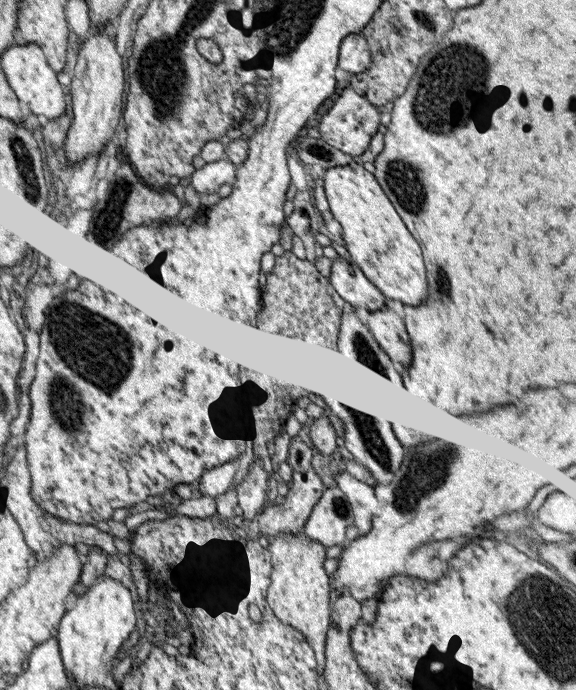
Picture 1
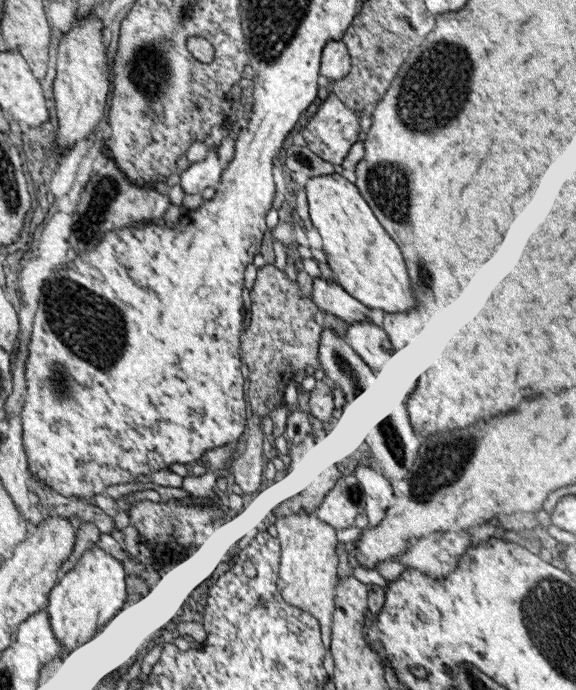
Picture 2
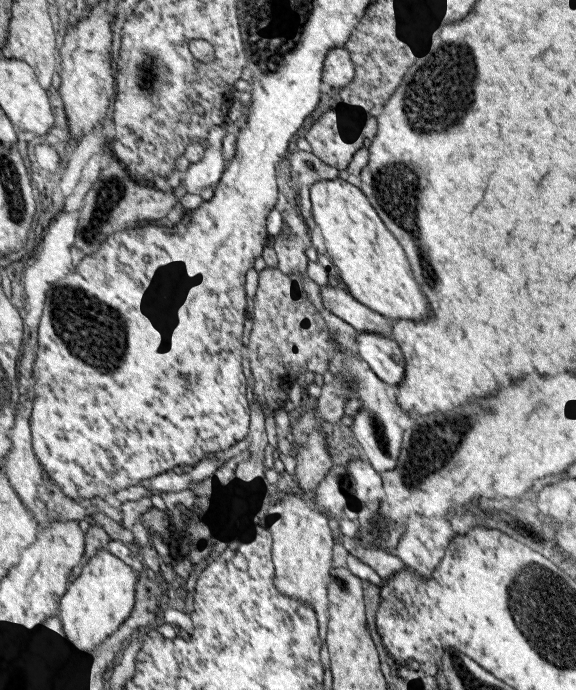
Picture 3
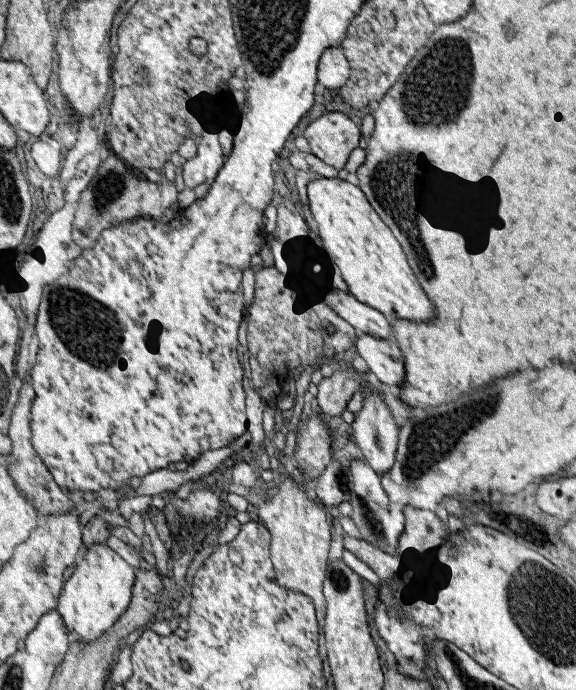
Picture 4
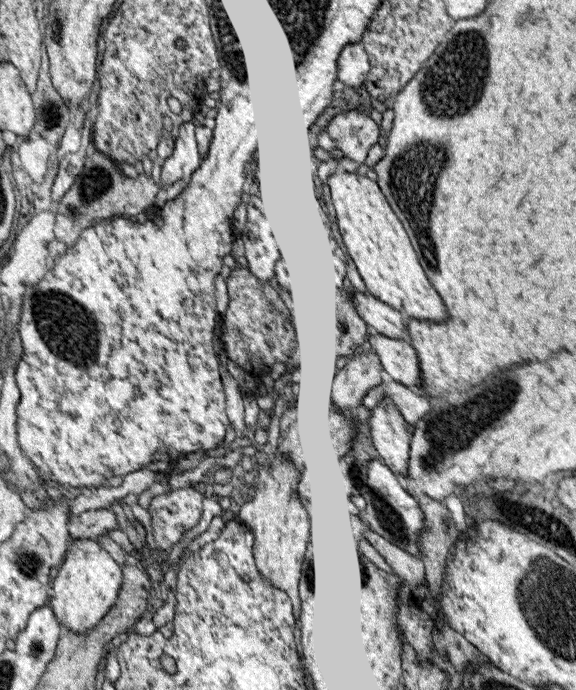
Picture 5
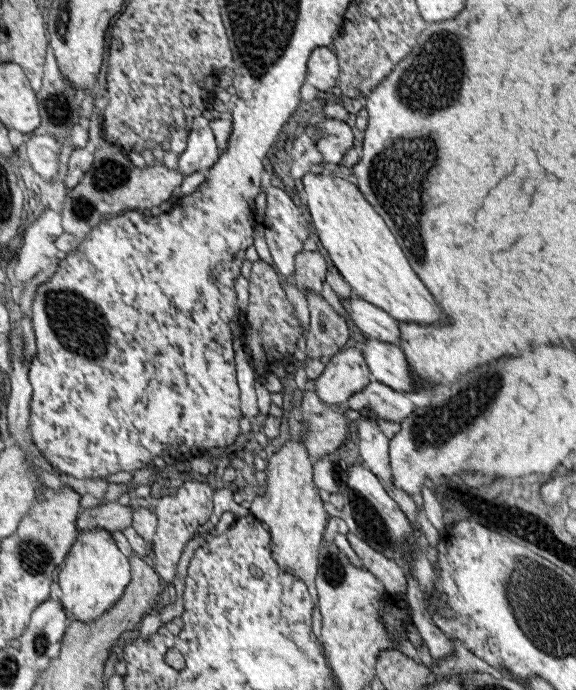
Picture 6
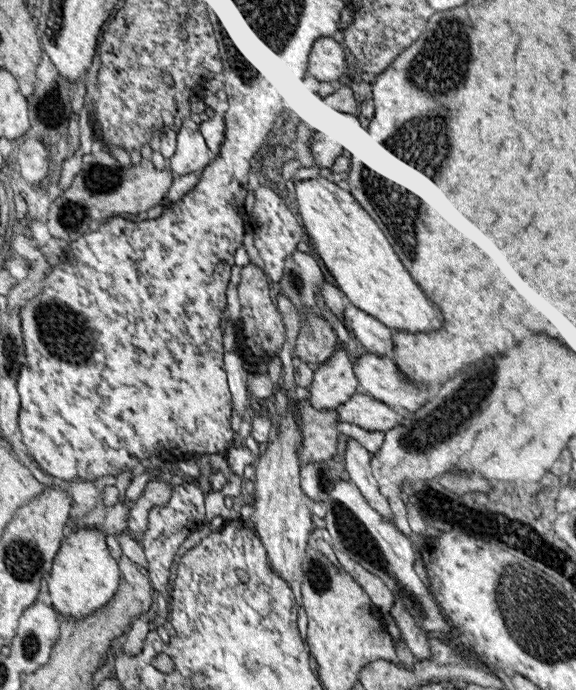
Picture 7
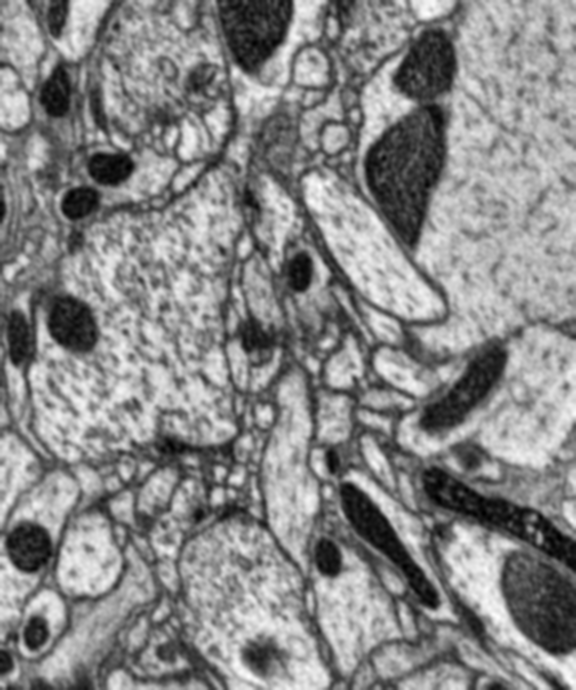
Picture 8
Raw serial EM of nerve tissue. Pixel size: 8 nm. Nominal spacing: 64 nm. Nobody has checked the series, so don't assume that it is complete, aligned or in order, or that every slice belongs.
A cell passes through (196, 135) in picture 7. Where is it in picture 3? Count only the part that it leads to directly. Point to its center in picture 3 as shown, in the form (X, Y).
(208, 174)

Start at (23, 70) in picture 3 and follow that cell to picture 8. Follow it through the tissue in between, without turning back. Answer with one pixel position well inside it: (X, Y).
(0, 88)

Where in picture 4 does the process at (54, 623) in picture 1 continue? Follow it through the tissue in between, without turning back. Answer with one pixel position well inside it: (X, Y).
(32, 584)

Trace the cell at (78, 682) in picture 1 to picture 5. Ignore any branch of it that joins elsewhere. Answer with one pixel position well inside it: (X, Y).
(88, 587)

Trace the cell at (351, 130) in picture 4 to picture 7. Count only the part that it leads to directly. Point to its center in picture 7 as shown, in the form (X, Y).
(325, 145)

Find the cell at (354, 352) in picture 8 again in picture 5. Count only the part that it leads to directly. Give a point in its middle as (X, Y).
(362, 373)

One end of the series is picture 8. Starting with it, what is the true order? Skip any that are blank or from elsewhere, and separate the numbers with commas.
8, 7, 6, 5, 4, 3, 2, 1

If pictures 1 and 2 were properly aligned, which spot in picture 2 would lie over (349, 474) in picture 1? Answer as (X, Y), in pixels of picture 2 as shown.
(367, 467)

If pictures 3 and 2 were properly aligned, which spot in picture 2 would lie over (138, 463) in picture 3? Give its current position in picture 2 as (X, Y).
(130, 456)

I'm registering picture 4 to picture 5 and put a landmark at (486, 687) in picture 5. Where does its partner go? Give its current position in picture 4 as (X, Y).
(473, 689)

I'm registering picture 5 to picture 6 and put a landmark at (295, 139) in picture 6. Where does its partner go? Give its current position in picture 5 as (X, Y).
(319, 135)

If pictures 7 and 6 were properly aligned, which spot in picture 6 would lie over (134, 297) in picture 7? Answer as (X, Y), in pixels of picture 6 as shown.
(142, 289)

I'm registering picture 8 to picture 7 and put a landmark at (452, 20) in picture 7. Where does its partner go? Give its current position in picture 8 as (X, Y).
(440, 32)

